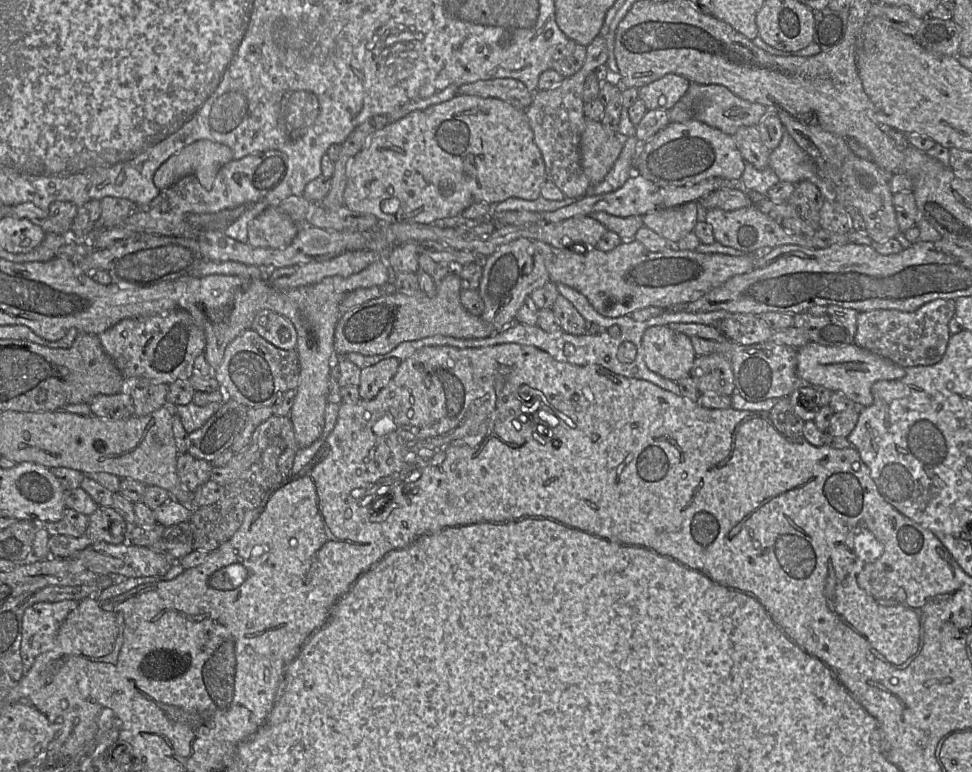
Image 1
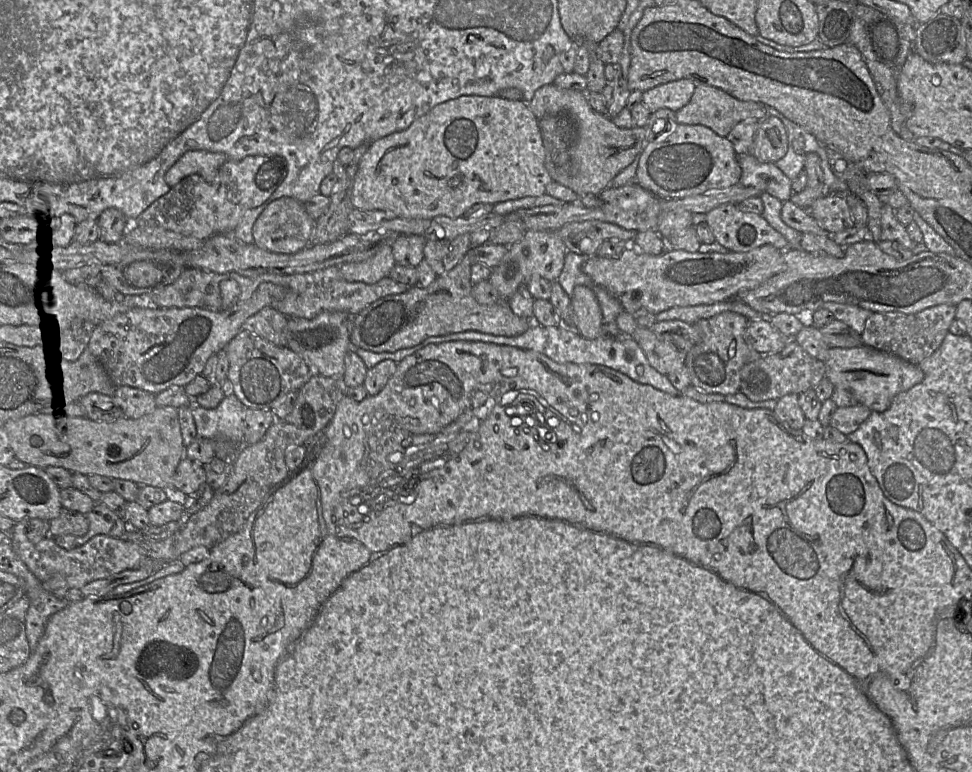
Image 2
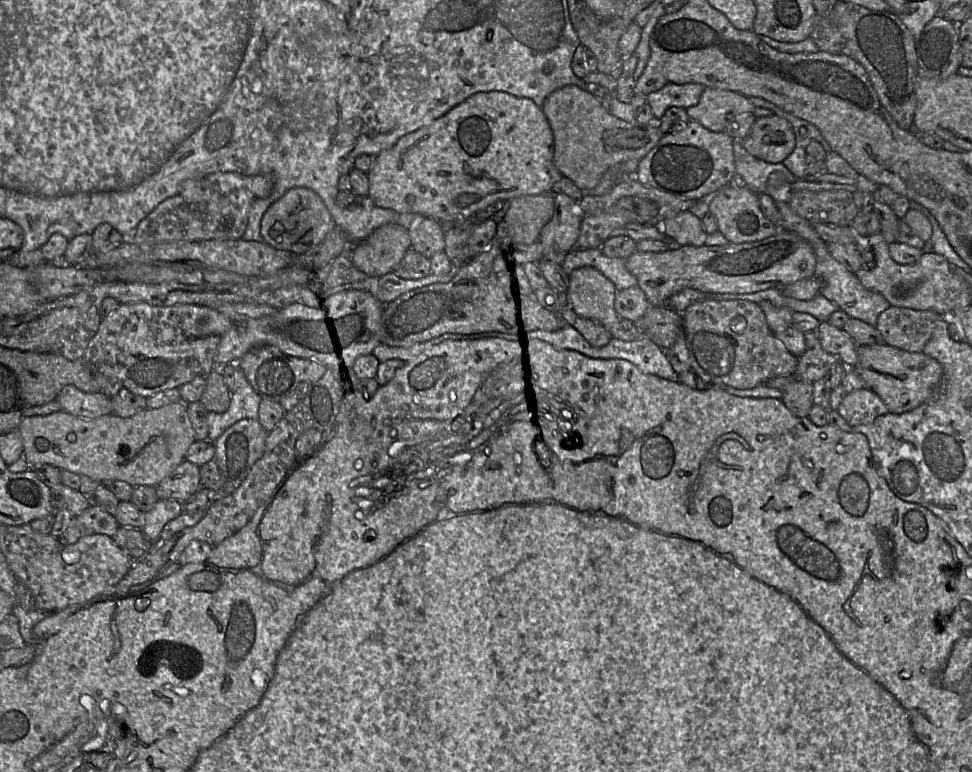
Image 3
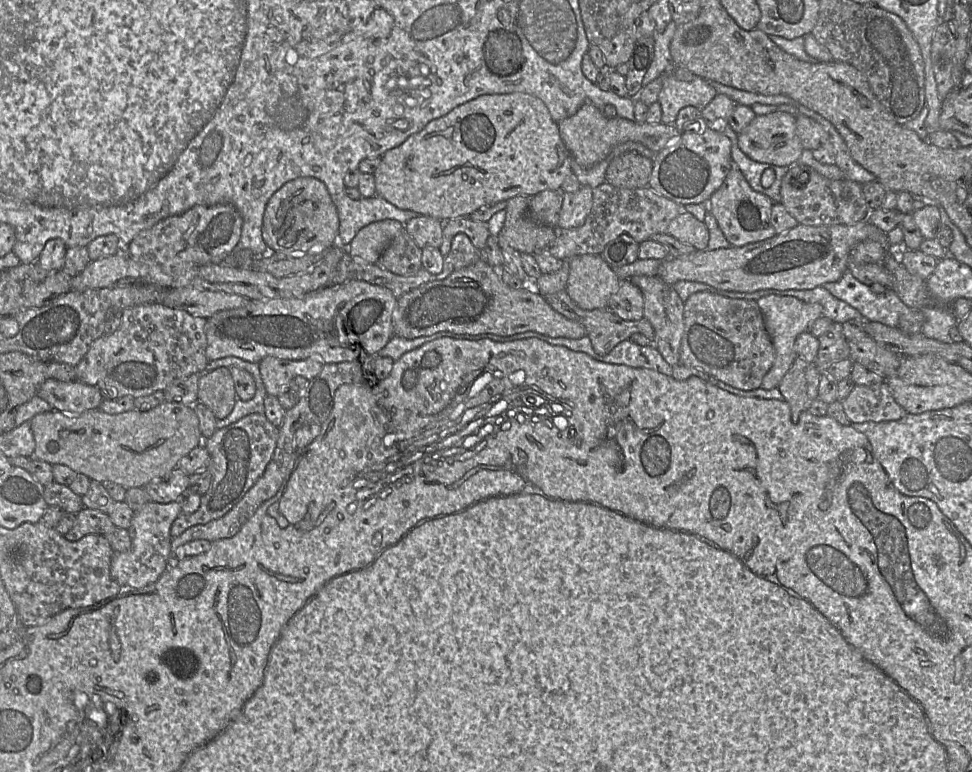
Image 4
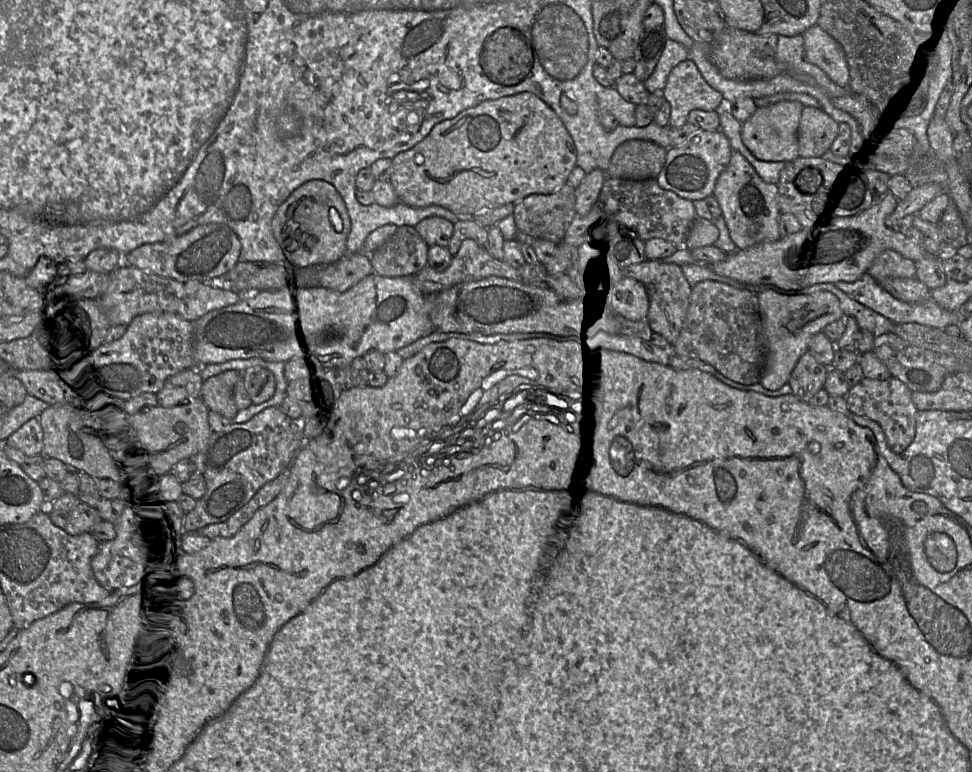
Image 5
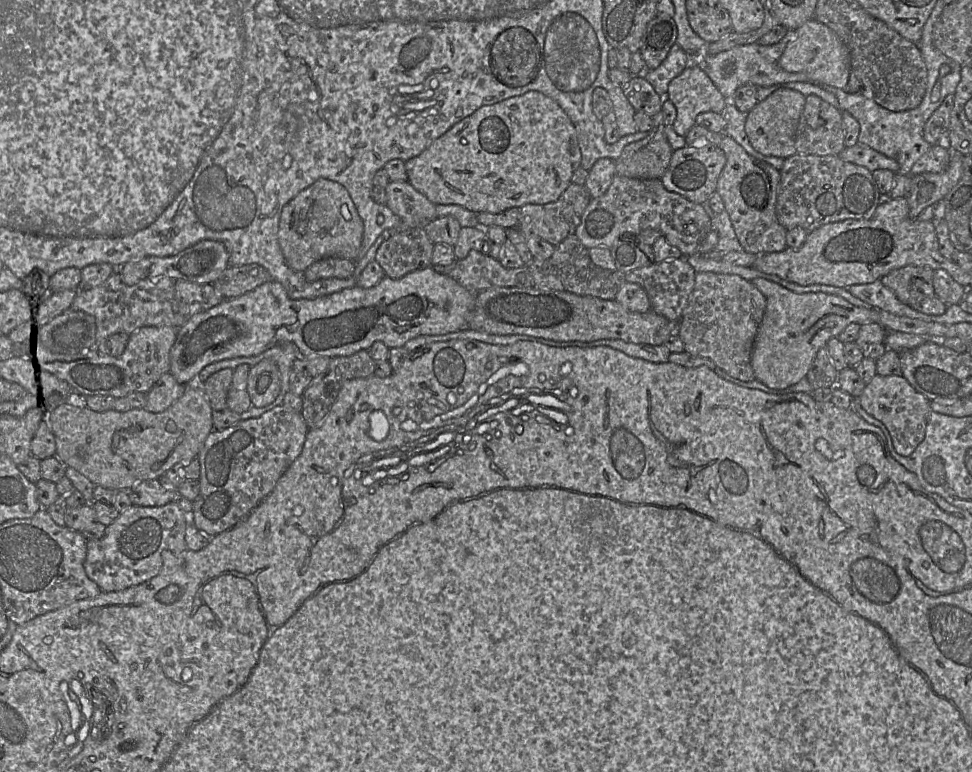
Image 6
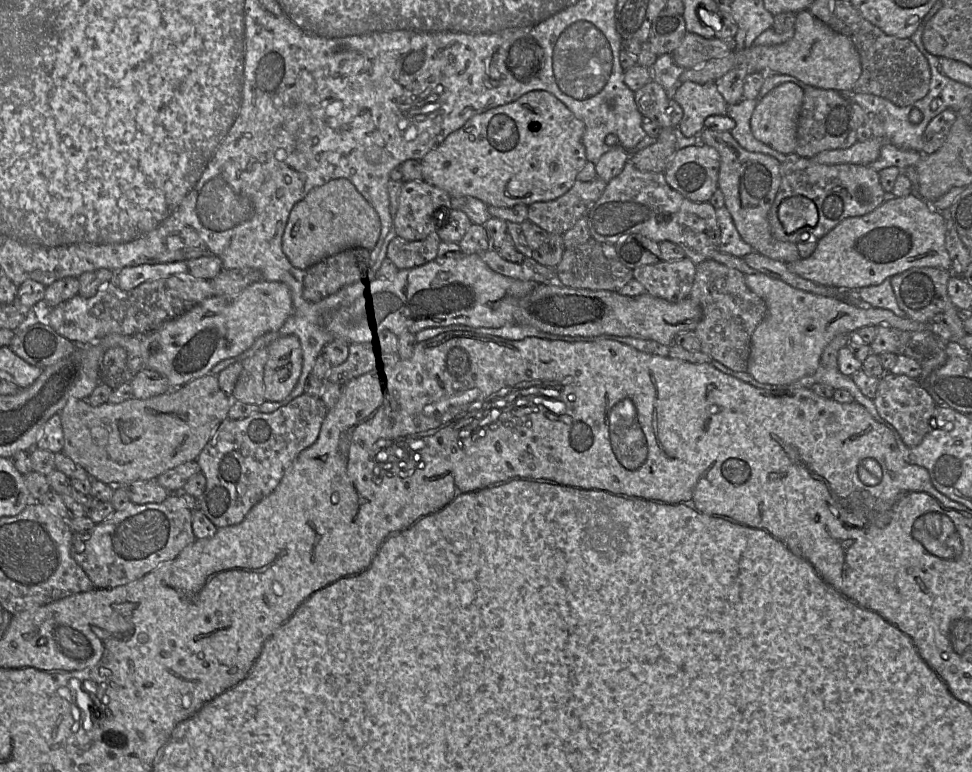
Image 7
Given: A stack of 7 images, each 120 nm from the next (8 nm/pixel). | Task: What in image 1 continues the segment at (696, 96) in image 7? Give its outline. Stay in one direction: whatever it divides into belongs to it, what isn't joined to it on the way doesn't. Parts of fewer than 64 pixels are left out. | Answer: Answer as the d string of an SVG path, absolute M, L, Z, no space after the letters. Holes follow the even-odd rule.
M667 74L639 88L639 98L644 102L647 110L663 108L671 110L684 96L690 82L677 74Z

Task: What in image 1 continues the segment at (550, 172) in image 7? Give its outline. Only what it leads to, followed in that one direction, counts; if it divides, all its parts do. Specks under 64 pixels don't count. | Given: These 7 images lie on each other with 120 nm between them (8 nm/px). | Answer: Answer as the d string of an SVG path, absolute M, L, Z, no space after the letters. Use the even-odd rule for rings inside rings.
M457 94L450 100L432 105L424 110L413 111L399 120L390 121L382 129L376 131L363 149L347 163L346 179L347 183L343 195L344 206L354 212L375 216L381 225L400 222L451 224L451 222L457 221L462 212L473 204L485 203L495 206L509 198L536 200L541 197L541 188L547 180L545 163L541 151L535 144L533 131L525 111L519 110L510 103L497 98L467 94Z

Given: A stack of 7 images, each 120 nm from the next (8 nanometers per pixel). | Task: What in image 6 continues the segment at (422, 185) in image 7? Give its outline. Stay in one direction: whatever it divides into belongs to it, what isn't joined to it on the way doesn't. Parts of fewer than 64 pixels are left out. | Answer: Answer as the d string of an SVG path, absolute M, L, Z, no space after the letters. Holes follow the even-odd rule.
M390 181L386 186L386 205L400 219L400 228L425 227L437 218L436 205L408 181Z

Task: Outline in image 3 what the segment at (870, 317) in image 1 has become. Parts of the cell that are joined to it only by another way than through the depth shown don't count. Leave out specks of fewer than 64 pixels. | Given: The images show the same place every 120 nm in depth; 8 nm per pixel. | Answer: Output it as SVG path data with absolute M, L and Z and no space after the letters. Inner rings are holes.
M890 306L875 325L883 343L907 352L921 352L932 336L940 316L932 310Z

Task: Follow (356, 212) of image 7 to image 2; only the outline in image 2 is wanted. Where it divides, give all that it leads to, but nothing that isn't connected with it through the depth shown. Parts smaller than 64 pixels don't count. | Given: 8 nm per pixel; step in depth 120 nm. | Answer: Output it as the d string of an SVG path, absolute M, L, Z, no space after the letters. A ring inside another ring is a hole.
M282 197L269 203L257 217L253 228L253 244L261 249L279 254L295 254L310 244L316 220L304 208L304 203L294 198Z

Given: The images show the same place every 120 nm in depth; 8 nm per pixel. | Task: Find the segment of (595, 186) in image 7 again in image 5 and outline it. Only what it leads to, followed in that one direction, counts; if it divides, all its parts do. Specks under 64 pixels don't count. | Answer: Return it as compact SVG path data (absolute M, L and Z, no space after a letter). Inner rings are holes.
M565 185L550 195L531 195L514 205L512 218L522 237L544 240L559 245L576 216L575 189Z

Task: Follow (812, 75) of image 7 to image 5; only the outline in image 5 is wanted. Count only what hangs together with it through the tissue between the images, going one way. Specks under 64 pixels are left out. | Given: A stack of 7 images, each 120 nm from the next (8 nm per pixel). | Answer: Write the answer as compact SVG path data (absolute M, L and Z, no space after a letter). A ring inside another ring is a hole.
M818 25L802 36L805 61L820 68L836 85L848 88L849 68L840 44Z

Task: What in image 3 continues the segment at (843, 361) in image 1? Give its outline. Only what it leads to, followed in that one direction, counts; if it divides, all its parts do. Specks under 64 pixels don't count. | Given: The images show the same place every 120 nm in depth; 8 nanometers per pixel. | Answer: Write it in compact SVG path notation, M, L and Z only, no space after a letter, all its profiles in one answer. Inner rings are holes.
M886 344L861 346L857 349L855 371L884 402L889 413L909 412L927 402L937 391L942 378L942 365L921 352L907 352Z

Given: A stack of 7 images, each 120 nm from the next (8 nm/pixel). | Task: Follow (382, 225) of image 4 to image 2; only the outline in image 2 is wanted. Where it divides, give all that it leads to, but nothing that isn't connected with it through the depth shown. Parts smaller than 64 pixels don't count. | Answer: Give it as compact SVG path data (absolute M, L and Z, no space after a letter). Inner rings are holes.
M391 241L379 244L370 258L362 262L339 266L340 273L348 282L374 284L390 273L395 266Z

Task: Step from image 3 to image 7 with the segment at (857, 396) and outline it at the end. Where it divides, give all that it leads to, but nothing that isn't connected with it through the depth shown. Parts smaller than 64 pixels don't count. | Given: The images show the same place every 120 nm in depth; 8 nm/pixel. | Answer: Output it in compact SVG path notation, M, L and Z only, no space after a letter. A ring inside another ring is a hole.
M886 372L880 377L873 402L879 415L893 425L908 447L919 445L929 432L930 420L937 405L929 391L918 379L890 372Z

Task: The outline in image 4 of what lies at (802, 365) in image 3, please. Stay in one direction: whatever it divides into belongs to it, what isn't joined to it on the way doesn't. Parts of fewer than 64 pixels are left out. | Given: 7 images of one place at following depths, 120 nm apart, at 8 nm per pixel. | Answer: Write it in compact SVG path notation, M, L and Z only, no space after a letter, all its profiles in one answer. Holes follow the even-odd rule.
M833 322L827 331L818 337L819 350L813 364L821 373L832 363L850 357L850 347L842 330L842 323Z

